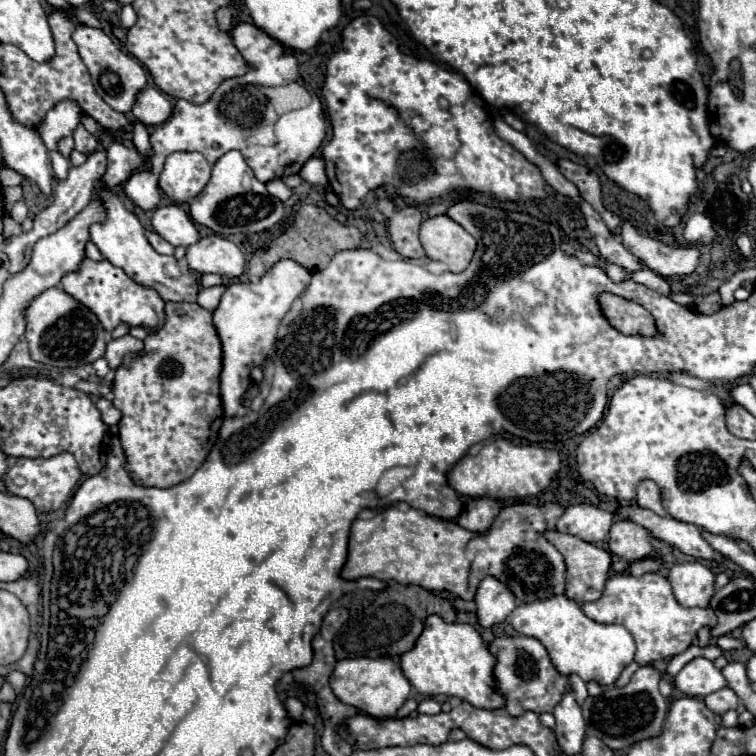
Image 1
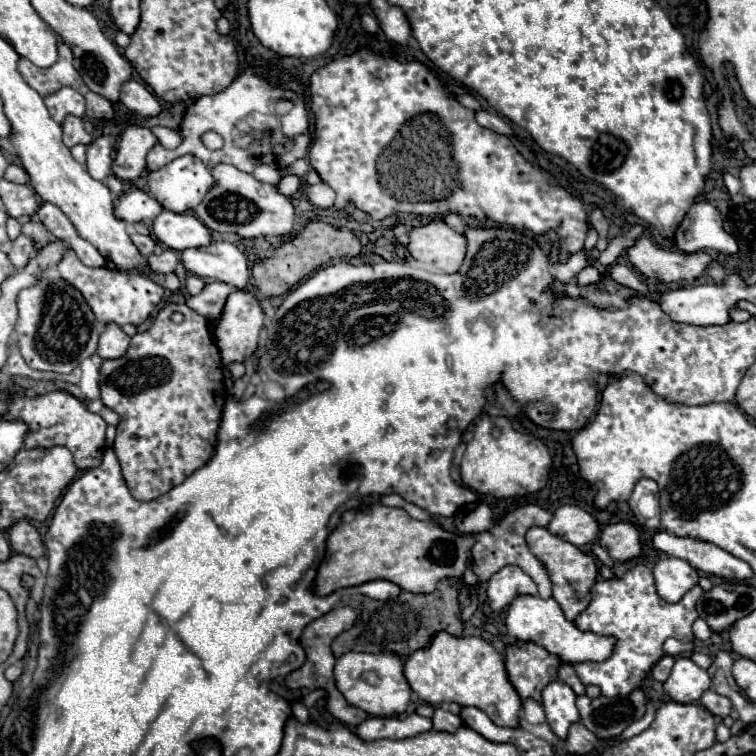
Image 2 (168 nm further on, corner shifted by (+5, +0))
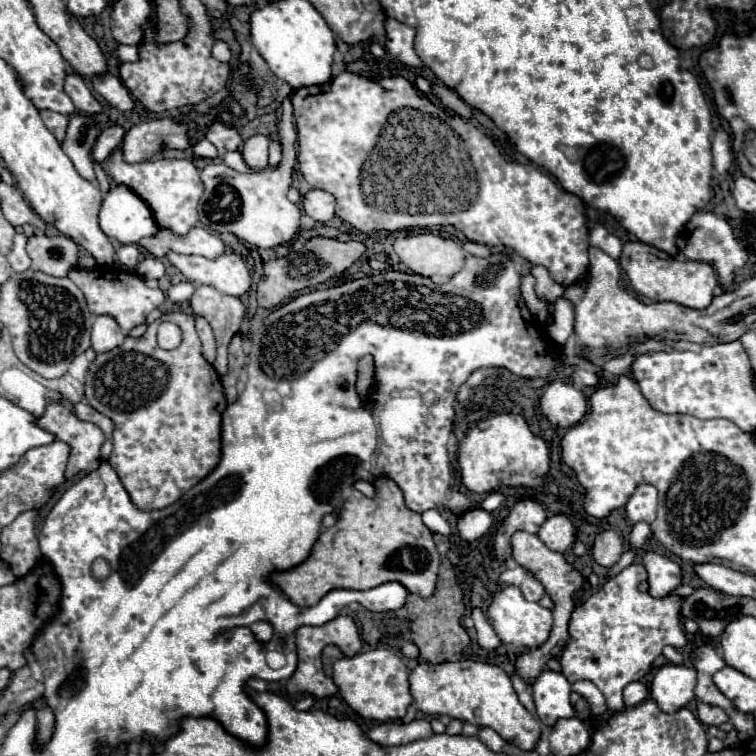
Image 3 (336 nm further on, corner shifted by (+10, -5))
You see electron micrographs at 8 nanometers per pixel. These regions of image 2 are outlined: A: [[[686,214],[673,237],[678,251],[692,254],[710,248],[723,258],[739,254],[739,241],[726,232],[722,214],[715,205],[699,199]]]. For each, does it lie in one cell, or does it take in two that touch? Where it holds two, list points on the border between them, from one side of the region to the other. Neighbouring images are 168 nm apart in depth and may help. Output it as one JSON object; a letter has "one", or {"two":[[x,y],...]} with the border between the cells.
{"A":"one"}

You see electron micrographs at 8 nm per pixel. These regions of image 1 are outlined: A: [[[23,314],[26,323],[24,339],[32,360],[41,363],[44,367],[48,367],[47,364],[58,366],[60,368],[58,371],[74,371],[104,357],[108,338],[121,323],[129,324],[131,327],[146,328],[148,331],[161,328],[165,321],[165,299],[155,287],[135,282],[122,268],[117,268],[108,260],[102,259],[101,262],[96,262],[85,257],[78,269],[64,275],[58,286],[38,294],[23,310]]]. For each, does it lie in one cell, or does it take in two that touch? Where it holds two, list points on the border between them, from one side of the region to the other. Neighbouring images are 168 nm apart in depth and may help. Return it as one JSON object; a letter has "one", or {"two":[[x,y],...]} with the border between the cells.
{"A":{"two":[[58,285],[74,296],[96,316],[108,337]]}}

